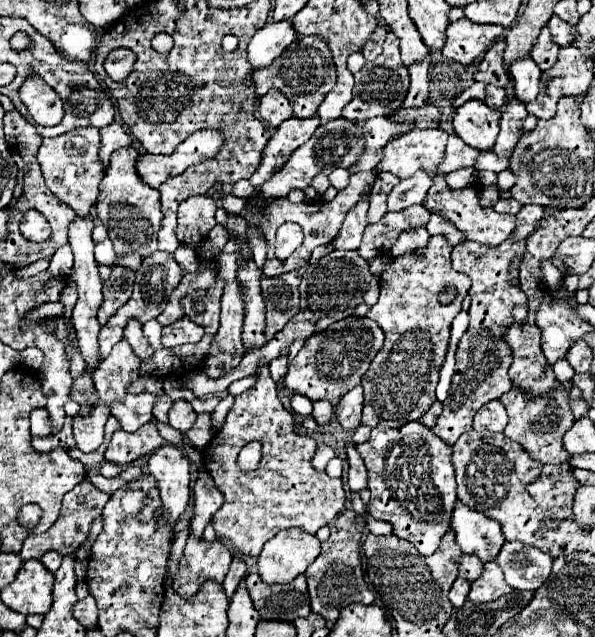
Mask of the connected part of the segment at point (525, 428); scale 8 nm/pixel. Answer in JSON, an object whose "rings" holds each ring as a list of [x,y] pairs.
{"rings":[[[557,384],[555,392],[551,392],[551,396],[543,396],[539,400],[527,400],[527,396],[523,396],[523,392],[519,392],[517,388],[511,388],[511,392],[507,392],[507,396],[501,396],[501,402],[507,408],[509,414],[509,424],[505,428],[505,436],[519,442],[523,446],[523,450],[537,462],[545,462],[545,464],[561,464],[567,460],[567,452],[563,452],[563,434],[567,432],[567,428],[571,428],[571,424],[575,422],[571,410],[569,410],[569,402],[567,402],[567,388],[571,388],[571,384]]]}

